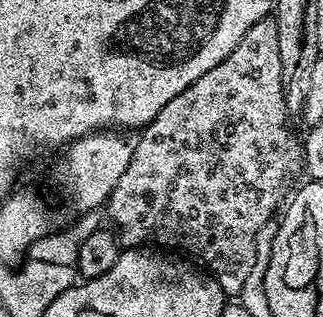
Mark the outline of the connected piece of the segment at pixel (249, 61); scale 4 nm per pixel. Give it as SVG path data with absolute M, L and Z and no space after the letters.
M266 18L255 22L255 26L251 26L251 30L247 30L247 34L243 34L243 38L239 38L239 46L235 46L235 50L231 50L231 54L227 54L227 58L223 58L223 62L219 62L219 66L215 66L215 70L207 70L207 74L203 74L203 78L199 78L194 84L187 86L187 90L183 90L183 94L175 94L175 98L171 98L171 102L167 102L167 106L163 106L163 110L159 110L159 114L155 114L151 123L140 129L138 136L141 137L136 137L131 162L128 164L123 178L119 178L119 186L115 186L115 190L111 190L107 201L109 216L113 219L111 224L120 243L125 246L141 246L148 242L161 250L190 252L190 254L185 254L190 257L198 256L198 258L193 258L204 265L209 275L216 278L226 297L236 297L243 290L243 282L247 282L247 274L251 274L251 266L255 266L255 250L257 249L259 230L263 230L263 226L274 219L273 211L277 207L278 211L286 199L285 187L292 182L293 175L297 171L300 173L303 168L303 148L298 137L297 140L293 137L292 130L288 128L289 123L291 123L291 117L285 105L283 91L283 62L279 62L279 30L272 18Z

